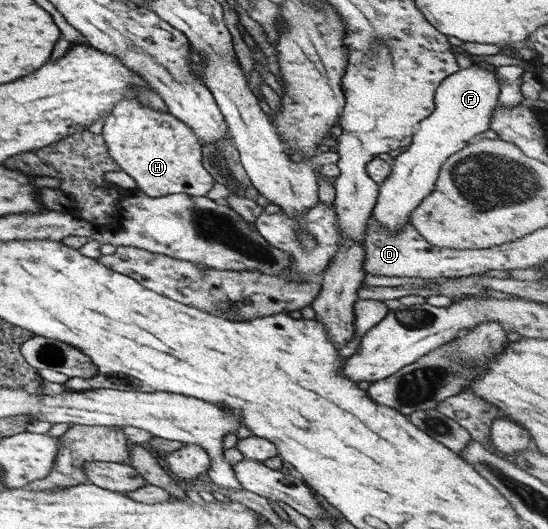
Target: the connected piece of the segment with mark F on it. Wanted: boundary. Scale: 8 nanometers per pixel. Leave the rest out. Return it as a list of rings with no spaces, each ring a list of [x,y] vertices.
[[[467,63],[466,67],[460,67],[458,72],[443,80],[435,89],[431,114],[419,121],[407,149],[393,158],[391,172],[378,185],[371,218],[389,231],[401,229],[410,212],[433,191],[433,183],[445,159],[469,144],[473,136],[489,128],[497,96],[499,85],[495,76],[476,63]]]

